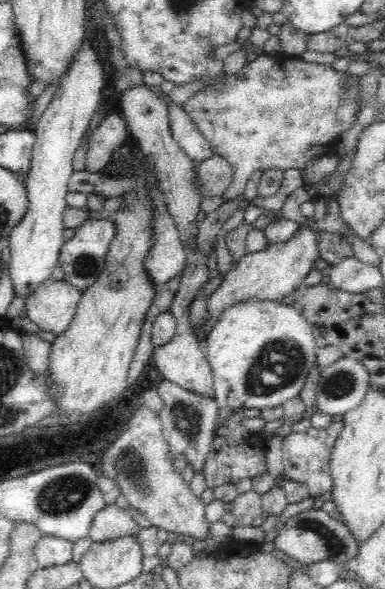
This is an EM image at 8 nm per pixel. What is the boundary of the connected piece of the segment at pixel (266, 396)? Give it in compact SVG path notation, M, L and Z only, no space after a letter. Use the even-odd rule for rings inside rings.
M242 301L230 305L222 311L220 319L214 323L212 331L207 335L205 356L213 375L215 401L219 409L218 424L228 418L230 410L256 408L259 410L280 407L286 401L300 395L306 377L317 363L317 350L314 332L308 322L292 306L278 301Z

